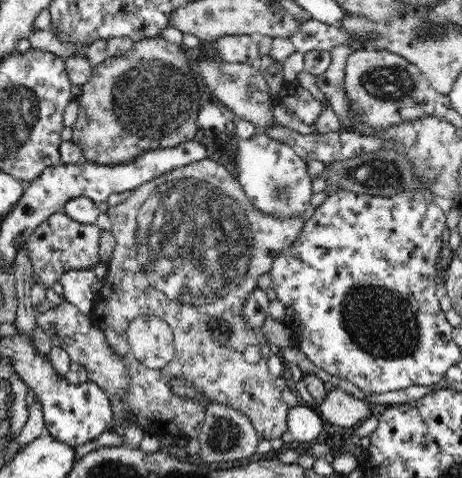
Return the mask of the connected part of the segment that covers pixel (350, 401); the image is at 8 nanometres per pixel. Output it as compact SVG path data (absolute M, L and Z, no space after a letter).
M339 387L327 391L324 402L314 407L330 424L342 428L357 427L359 422L372 416L369 404L354 398Z

